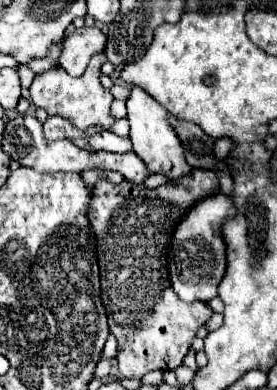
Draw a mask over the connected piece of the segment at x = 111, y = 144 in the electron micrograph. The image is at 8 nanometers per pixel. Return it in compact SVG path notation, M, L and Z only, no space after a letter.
M102 130L94 136L90 136L90 146L94 150L108 150L108 152L130 152L132 150L132 142L128 138L122 138L122 136L116 136L108 130Z

